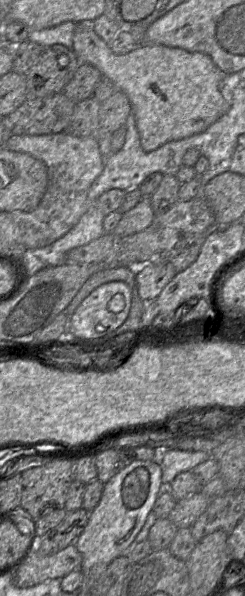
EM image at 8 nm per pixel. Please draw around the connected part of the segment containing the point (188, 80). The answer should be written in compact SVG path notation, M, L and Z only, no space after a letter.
M76 23L72 50L81 63L96 67L116 88L126 94L135 117L140 143L145 151L153 151L163 144L205 131L228 110L228 102L220 91L224 74L212 59L200 52L189 52L178 47L142 44L126 54L115 54L109 45L96 35L91 23Z

